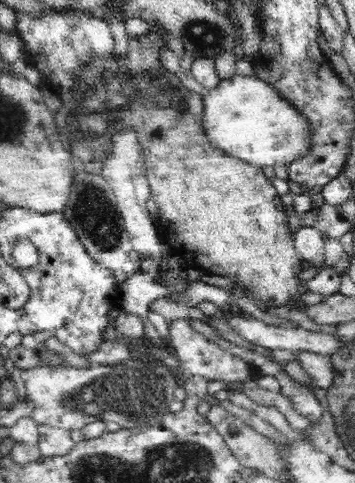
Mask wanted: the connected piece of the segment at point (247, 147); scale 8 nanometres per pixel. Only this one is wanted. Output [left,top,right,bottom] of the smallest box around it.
[202,75,310,167]

